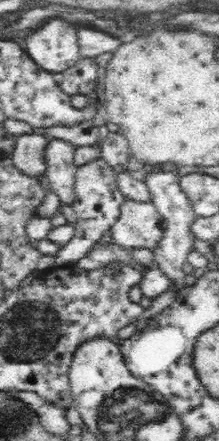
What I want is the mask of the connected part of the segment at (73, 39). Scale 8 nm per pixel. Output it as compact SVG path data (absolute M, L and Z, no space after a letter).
M52 18L26 38L24 48L41 70L59 73L83 58L76 32L76 26L62 18Z

